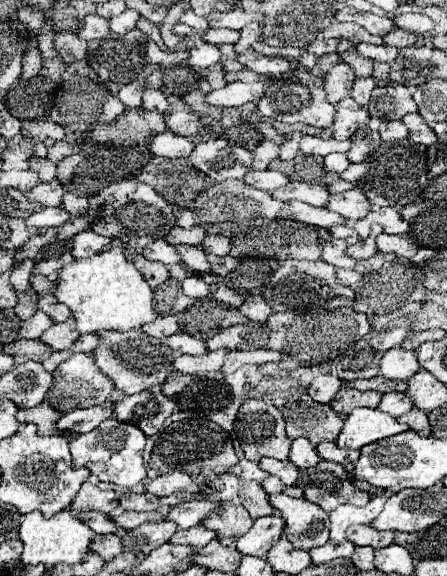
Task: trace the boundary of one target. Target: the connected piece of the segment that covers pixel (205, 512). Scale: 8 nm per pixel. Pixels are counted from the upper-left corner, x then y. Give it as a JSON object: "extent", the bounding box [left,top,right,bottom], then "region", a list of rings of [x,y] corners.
{"extent":[168,500,220,530],"region":[[[192,500],[192,502],[182,502],[178,506],[174,506],[168,514],[168,520],[176,520],[176,524],[182,530],[188,530],[192,526],[198,526],[204,522],[204,518],[208,518],[210,514],[214,514],[216,510],[220,510],[220,504],[214,504],[210,500]]]}

